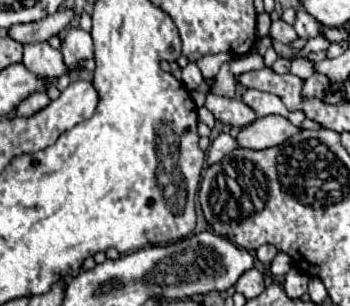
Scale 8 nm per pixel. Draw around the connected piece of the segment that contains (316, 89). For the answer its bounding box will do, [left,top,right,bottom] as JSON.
[303,73,329,97]

